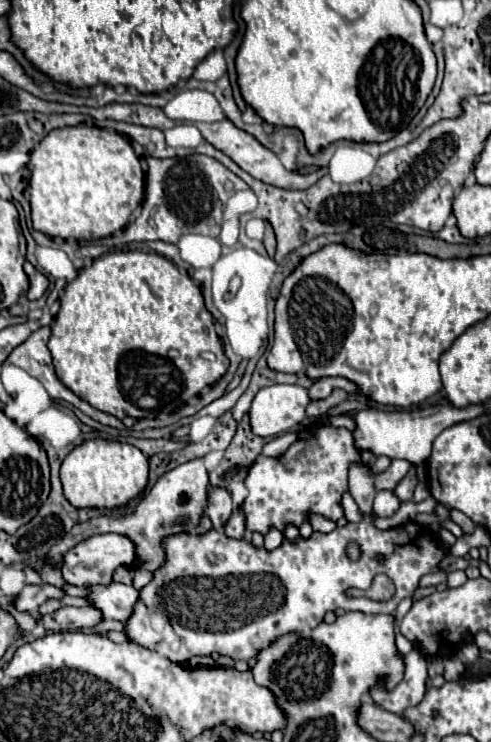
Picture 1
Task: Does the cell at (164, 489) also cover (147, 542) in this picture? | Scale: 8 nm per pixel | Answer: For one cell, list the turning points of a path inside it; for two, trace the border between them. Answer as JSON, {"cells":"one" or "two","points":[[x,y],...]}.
{"cells":"one","points":[[150,525]]}

